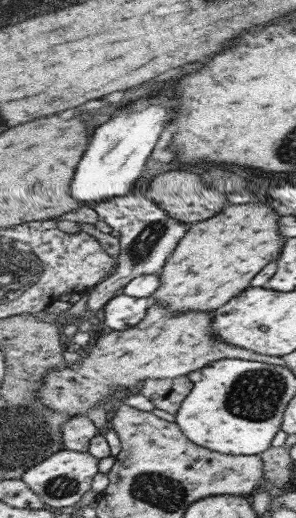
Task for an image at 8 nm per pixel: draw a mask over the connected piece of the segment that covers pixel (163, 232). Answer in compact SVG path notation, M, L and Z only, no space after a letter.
M138 192L110 198L110 200L92 205L92 209L97 214L97 220L105 222L113 231L119 232L121 253L116 258L118 263L116 272L90 290L87 301L87 310L90 314L98 312L101 308L104 310L107 302L120 294L120 291L126 288L126 285L134 278L145 274L161 275L166 261L169 260L173 250L177 248L189 228L188 224L170 218L158 202L153 202Z

